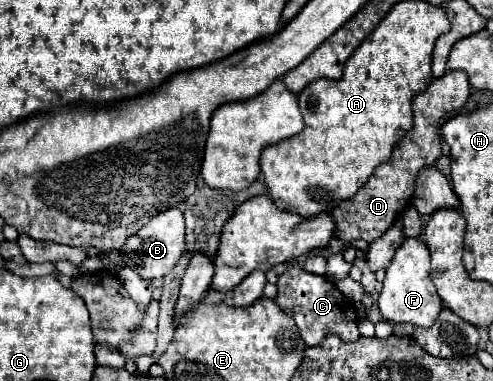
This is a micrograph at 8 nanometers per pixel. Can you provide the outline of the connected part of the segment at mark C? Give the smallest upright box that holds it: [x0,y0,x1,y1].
[275,267,359,345]

